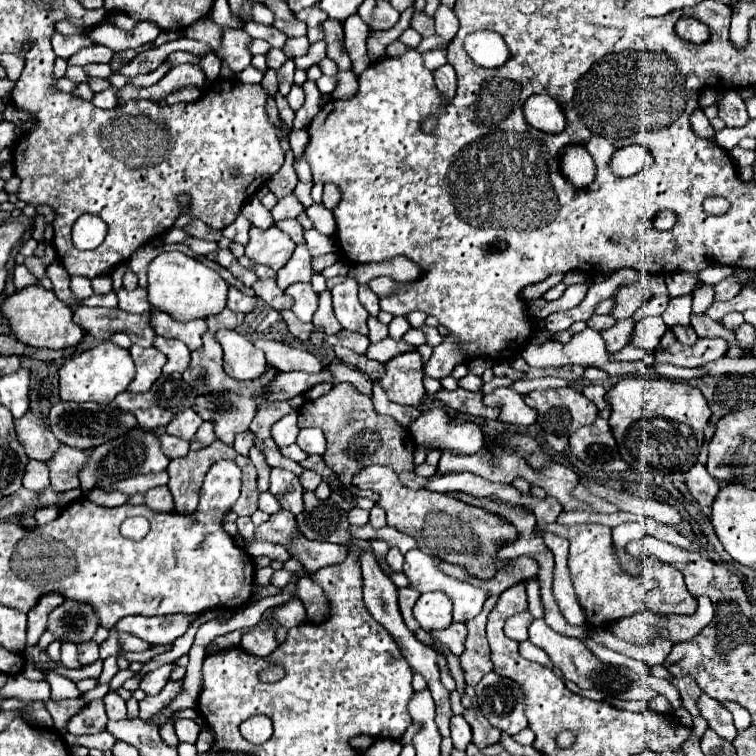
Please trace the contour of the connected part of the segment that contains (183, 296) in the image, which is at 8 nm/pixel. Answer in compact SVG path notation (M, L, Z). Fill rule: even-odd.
M161 252L147 268L147 292L149 292L149 302L153 308L167 312L175 320L193 320L193 318L207 318L211 314L219 314L225 308L227 302L227 282L211 268L201 264L195 258L189 258L181 252Z

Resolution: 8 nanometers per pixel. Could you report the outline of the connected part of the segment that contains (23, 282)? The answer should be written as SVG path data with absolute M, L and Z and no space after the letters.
M15 266L15 286L17 286L17 290L23 290L23 288L37 284L37 282L39 280L25 266Z

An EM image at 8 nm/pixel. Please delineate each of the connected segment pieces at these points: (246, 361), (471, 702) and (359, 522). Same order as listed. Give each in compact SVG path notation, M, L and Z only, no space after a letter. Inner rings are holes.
M219 330L215 338L223 348L223 368L231 378L255 380L265 372L265 354L255 348L245 336L235 330Z
M467 686L467 688L465 688L465 696L463 696L461 700L463 700L463 706L465 706L463 718L467 720L467 724L469 724L471 730L473 730L473 744L479 746L479 748L497 744L499 738L501 738L501 730L493 728L493 726L487 722L487 718L481 714L481 710L479 710L479 706L477 706L475 688Z
M353 508L353 510L349 510L347 516L353 526L363 526L369 522L369 510L363 510L363 508Z

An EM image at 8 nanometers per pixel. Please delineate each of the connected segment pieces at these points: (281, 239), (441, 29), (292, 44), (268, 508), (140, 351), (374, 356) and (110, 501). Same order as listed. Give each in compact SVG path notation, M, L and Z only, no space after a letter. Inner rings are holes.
M271 226L267 230L261 228L251 228L249 232L249 244L245 246L245 256L251 258L257 264L265 264L273 268L275 272L285 266L285 262L291 258L295 250L295 242L281 232L277 226Z
M439 4L439 8L437 8L437 12L435 12L435 16L433 16L433 20L435 20L435 28L437 28L437 34L445 40L445 42L451 42L451 38L457 34L457 30L459 30L459 20L457 20L457 16L455 16L455 12L447 6L447 4Z
M301 36L301 38L289 38L287 40L287 58L303 56L303 54L307 54L307 48L309 48L309 42L307 42L305 36Z
M261 492L259 494L259 510L267 512L267 514L273 514L273 512L281 510L281 506L275 500L275 496L271 496L271 492Z
M131 346L129 354L135 362L137 374L133 382L129 384L129 392L145 392L153 386L153 382L161 376L161 368L165 366L167 358L161 354L157 348L141 348L141 346Z
M387 336L387 338L383 338L381 342L369 346L367 358L385 364L385 362L389 362L391 358L395 358L395 356L399 356L399 354L403 354L403 352L411 352L411 350L417 350L417 346L407 344L407 342L403 342L403 340L391 340L391 338Z
M93 488L93 490L87 494L87 498L93 500L95 504L99 504L99 506L109 506L109 508L111 508L111 506L123 506L129 496L119 494L119 492L103 492L103 490Z

